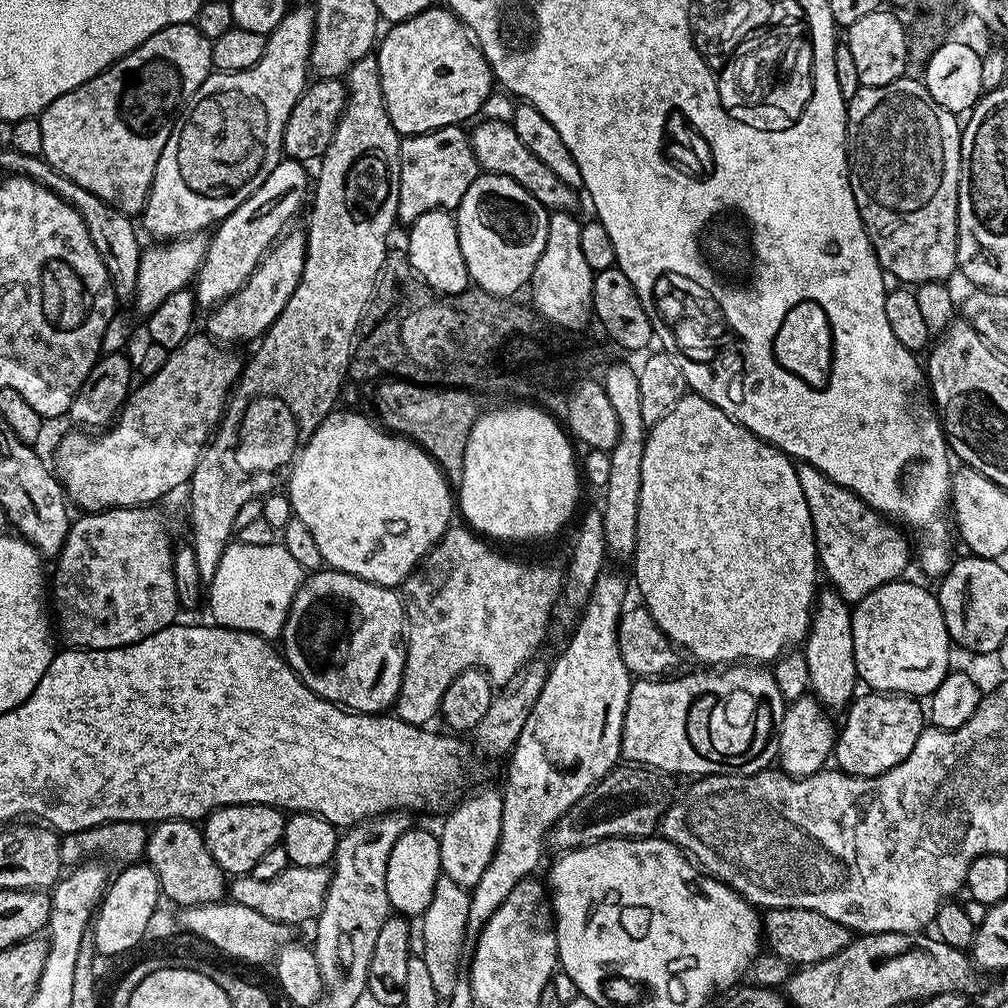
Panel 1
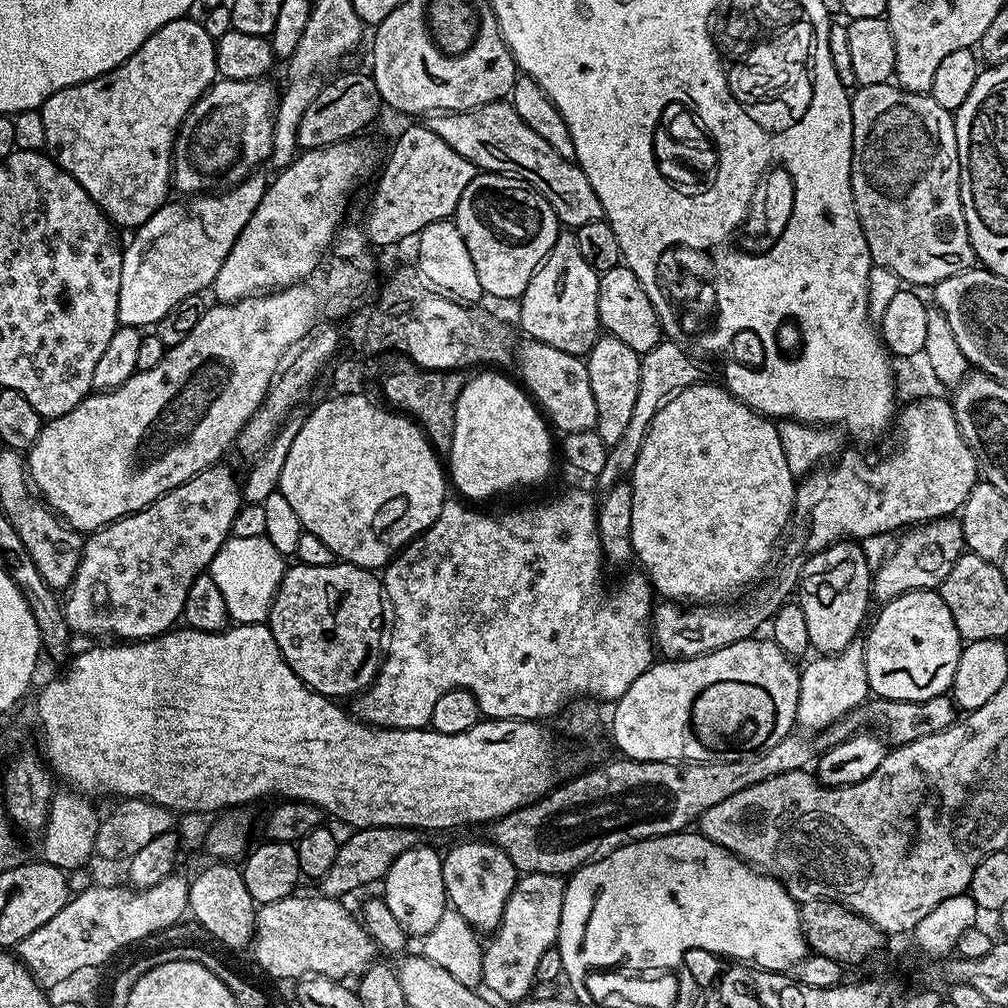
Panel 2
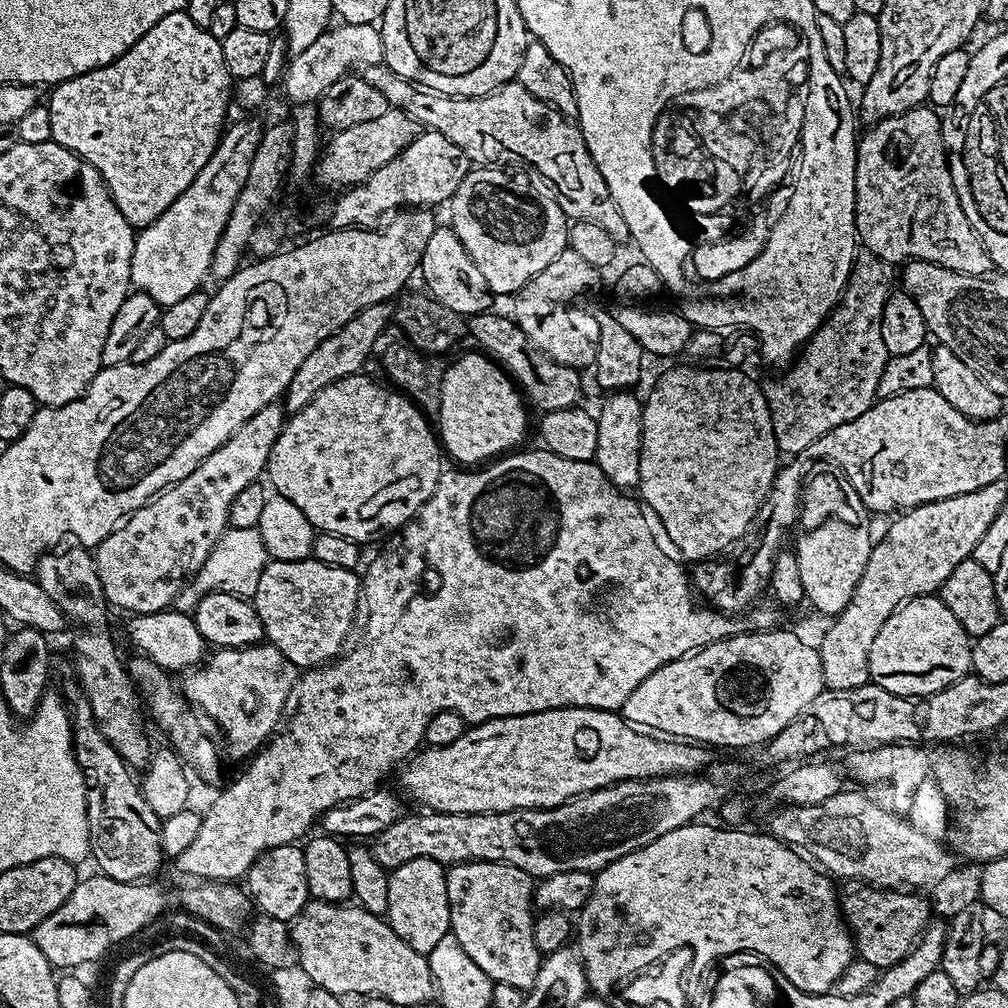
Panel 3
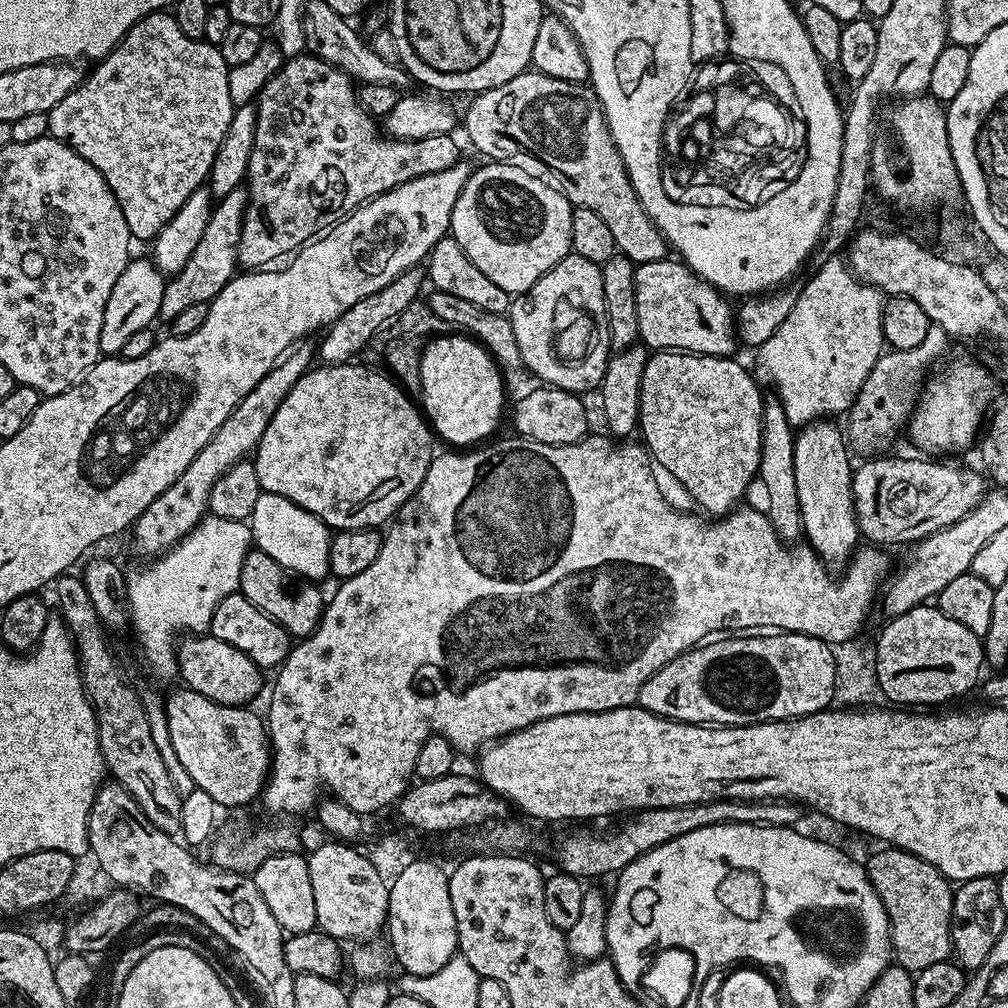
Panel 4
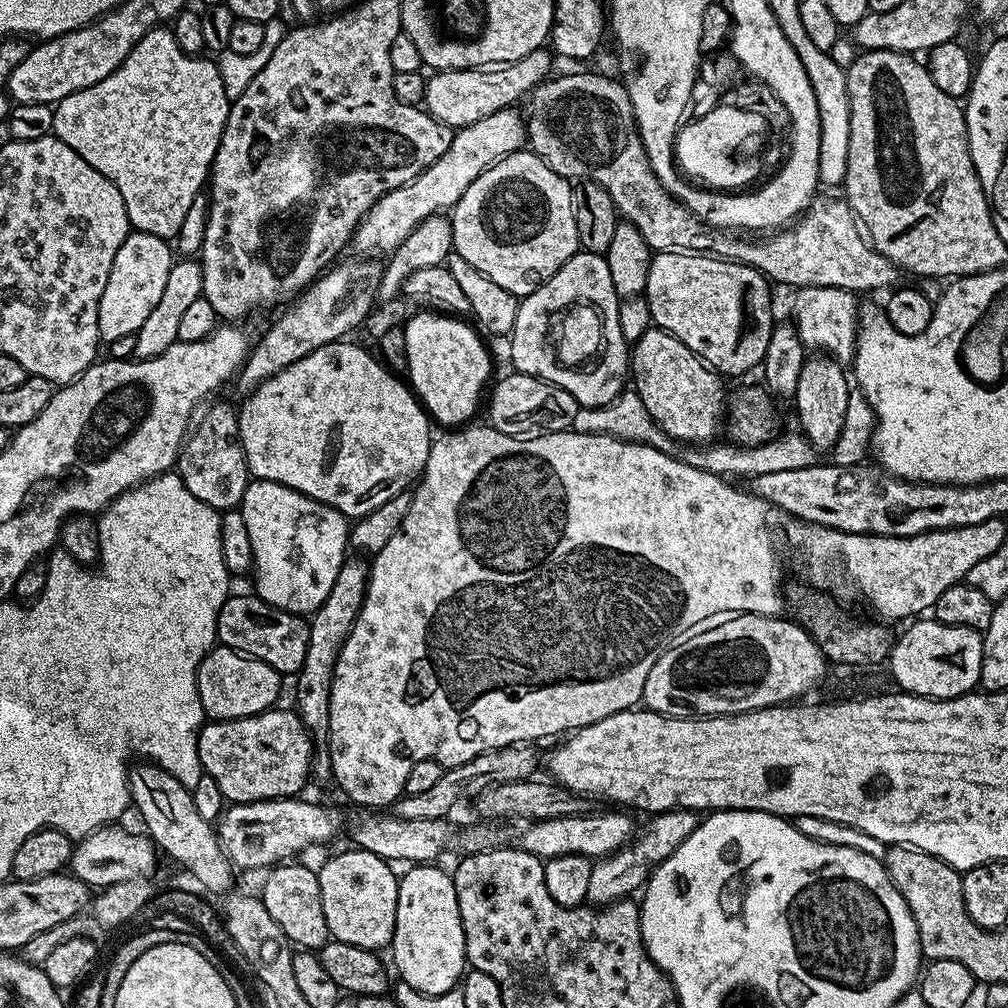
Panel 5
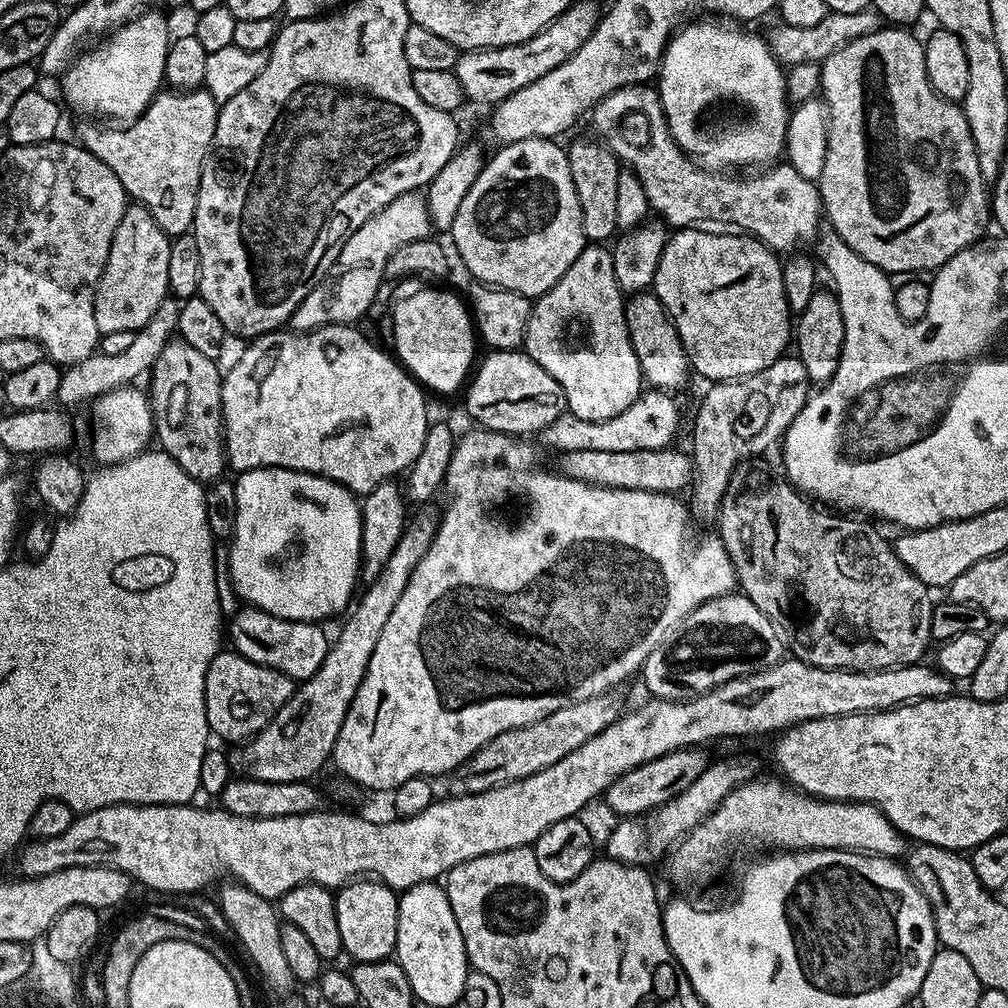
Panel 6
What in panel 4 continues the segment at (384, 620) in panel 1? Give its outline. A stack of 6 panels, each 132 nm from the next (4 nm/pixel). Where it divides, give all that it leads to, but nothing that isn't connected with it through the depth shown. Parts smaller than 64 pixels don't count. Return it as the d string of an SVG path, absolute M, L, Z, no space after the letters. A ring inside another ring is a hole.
M258 547L248 549L246 558L242 562L239 592L258 610L262 610L274 622L281 624L293 638L308 636L320 624L320 616L324 613L326 596L319 592L315 583L303 578L293 578L281 564L274 562Z

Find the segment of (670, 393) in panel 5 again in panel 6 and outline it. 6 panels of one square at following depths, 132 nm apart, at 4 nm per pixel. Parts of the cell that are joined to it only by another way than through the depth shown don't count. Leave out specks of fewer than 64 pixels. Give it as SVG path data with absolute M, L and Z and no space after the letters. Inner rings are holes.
M655 291L631 293L624 302L624 321L632 349L638 358L643 383L661 390L682 387L690 377L688 355L684 352L684 343L680 340L674 322L656 297Z

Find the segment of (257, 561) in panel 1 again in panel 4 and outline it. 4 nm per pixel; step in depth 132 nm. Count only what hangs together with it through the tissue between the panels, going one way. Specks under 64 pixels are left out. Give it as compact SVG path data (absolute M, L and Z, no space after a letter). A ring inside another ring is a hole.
M208 514L189 536L184 536L173 548L157 555L153 559L156 560L153 564L148 564L137 572L127 573L130 628L131 631L136 631L136 640L140 643L141 654L148 659L149 666L158 675L168 676L171 672L173 675L177 671L176 654L178 637L181 634L204 634L211 629L218 602L234 594L240 587L242 562L253 544L251 527L245 521L218 518Z

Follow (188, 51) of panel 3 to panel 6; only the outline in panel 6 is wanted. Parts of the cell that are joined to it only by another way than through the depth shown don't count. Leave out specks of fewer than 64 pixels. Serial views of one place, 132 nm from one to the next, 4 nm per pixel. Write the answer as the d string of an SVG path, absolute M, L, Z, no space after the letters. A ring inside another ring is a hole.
M161 90L156 93L156 96L148 104L148 108L141 116L136 117L127 126L112 126L116 128L99 128L99 123L84 122L80 128L80 137L78 143L80 147L84 148L90 154L94 154L94 158L98 158L102 162L106 162L106 166L110 166L110 170L114 170L114 174L118 174L118 182L122 182L124 191L128 193L129 197L135 203L140 204L146 210L150 210L150 214L154 218L154 222L158 222L158 226L170 238L183 236L191 229L194 222L194 210L198 202L198 186L200 185L200 175L202 174L202 166L204 165L204 156L208 153L210 142L214 138L214 130L216 129L216 113L218 111L217 102L208 91L205 90Z

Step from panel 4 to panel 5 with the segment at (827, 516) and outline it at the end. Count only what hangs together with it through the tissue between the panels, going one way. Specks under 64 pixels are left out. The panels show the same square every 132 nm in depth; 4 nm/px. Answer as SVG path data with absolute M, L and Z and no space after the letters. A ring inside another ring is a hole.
M816 354L805 359L802 374L798 374L798 386L794 403L796 416L800 419L799 431L811 442L817 450L831 450L843 430L843 418L846 417L848 393L850 391L850 376L844 373L845 365L841 361L827 355Z

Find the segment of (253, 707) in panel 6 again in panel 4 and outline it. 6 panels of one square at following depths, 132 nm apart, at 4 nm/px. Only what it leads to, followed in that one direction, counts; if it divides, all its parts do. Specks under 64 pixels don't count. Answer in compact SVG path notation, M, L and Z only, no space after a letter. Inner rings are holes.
M211 634L185 635L178 644L176 663L178 665L178 676L184 679L181 681L187 687L193 688L198 694L202 694L219 704L248 706L253 703L251 700L260 692L262 669L249 656L242 654L242 650L234 650L234 646L230 646L227 642L222 642L222 638L214 638Z

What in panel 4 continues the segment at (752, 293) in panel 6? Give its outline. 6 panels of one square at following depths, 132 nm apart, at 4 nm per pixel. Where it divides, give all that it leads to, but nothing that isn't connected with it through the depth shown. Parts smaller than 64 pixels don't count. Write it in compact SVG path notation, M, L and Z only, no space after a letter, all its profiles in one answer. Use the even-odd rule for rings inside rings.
M665 258L658 262L646 262L636 270L636 297L638 298L638 330L640 340L652 350L679 350L681 352L695 352L697 356L727 356L731 357L735 348L738 348L737 325L734 323L734 308L728 305L729 297L713 284L707 284L700 279L687 264L676 258Z

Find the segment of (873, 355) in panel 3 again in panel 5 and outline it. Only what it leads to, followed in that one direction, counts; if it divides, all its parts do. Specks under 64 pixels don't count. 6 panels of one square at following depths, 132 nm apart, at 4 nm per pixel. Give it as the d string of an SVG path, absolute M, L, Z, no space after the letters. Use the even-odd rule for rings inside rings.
M810 286L795 293L796 301L792 304L791 315L800 341L808 350L826 350L827 355L848 362L856 355L856 334L858 331L857 293L847 292L830 286Z

